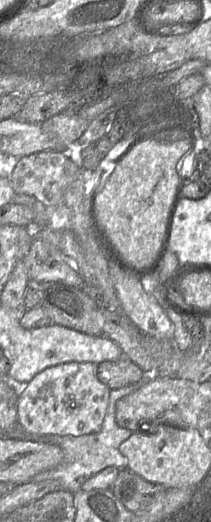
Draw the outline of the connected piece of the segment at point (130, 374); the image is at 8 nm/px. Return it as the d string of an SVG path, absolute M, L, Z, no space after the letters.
M128 357L103 361L97 365L97 376L110 390L133 385L143 378L142 369Z

